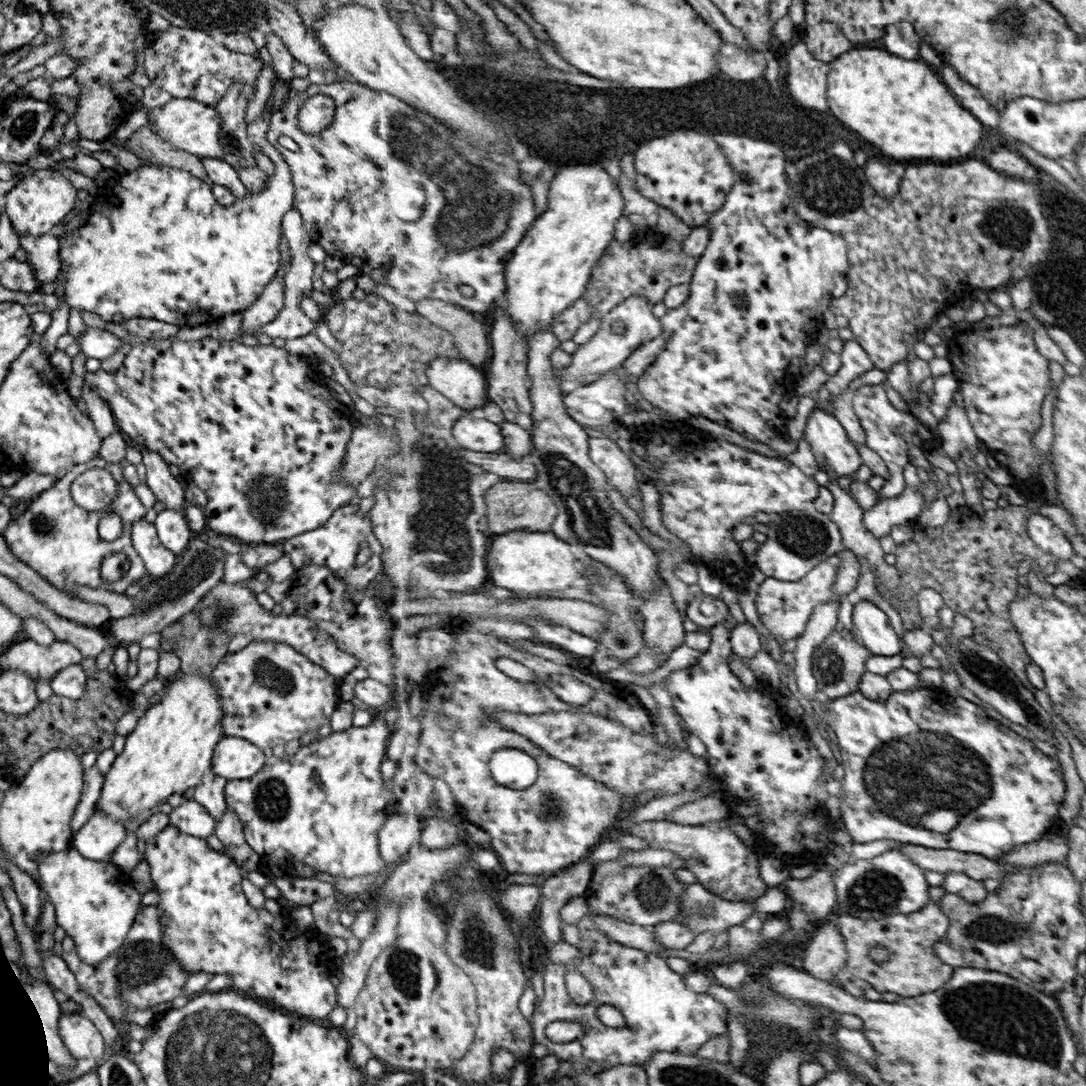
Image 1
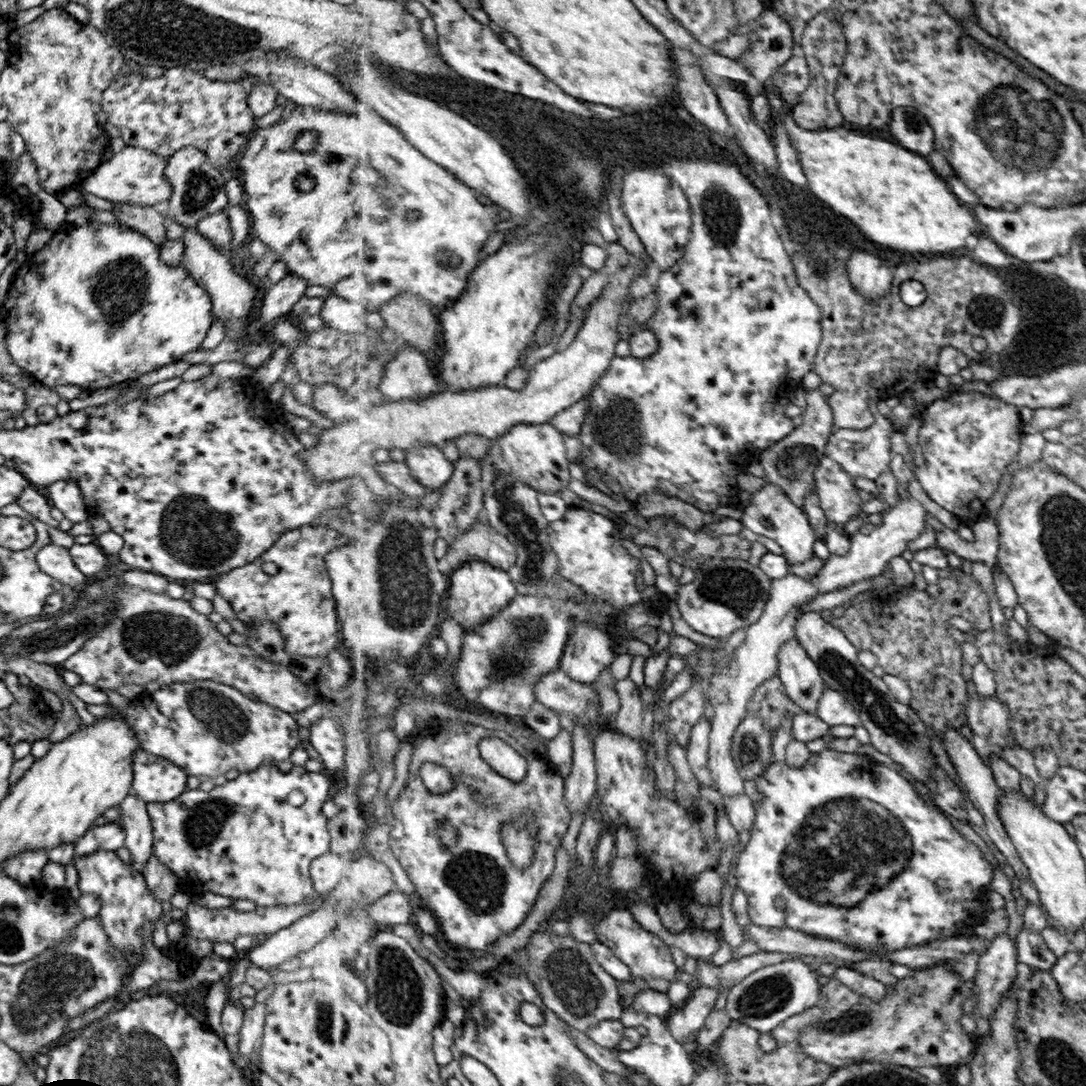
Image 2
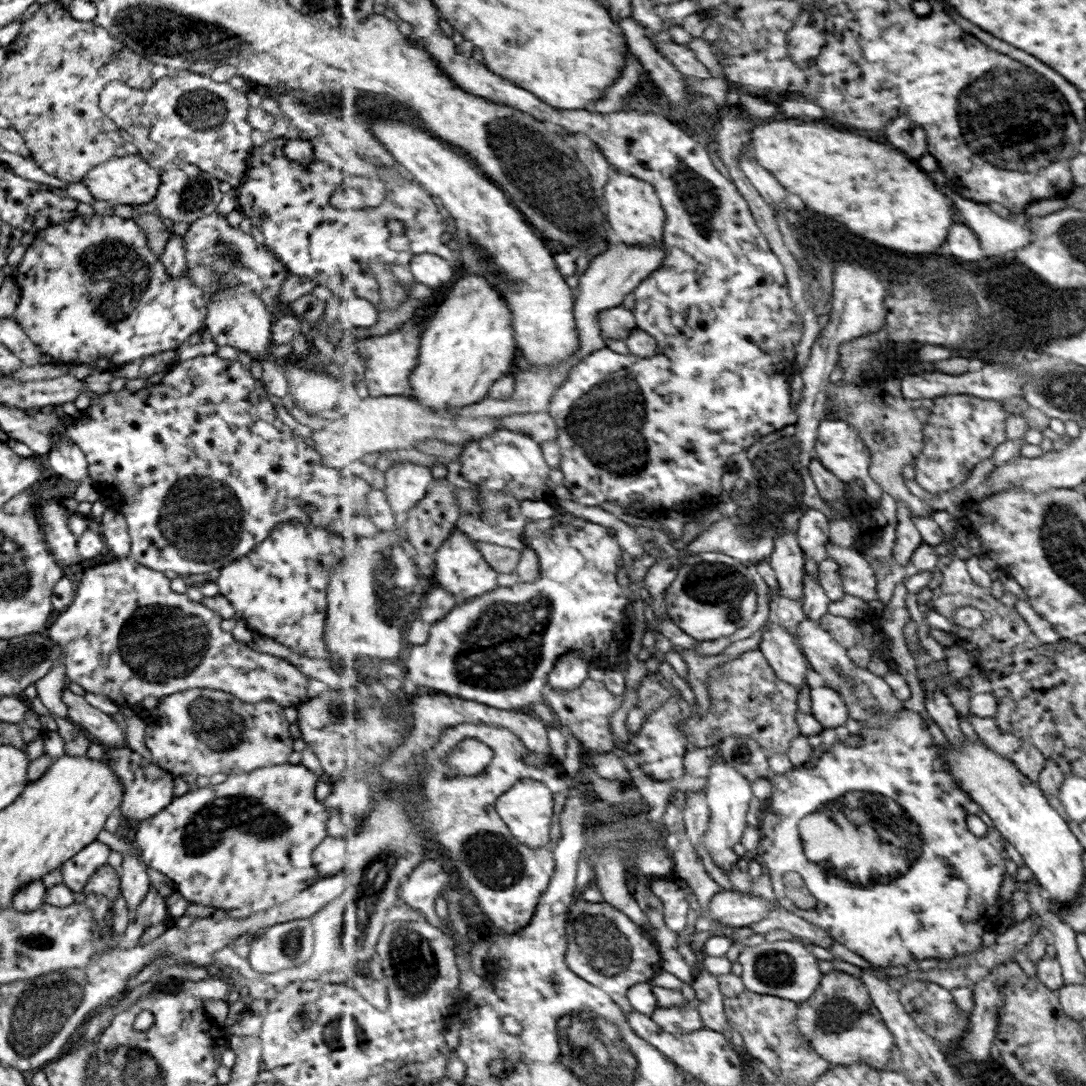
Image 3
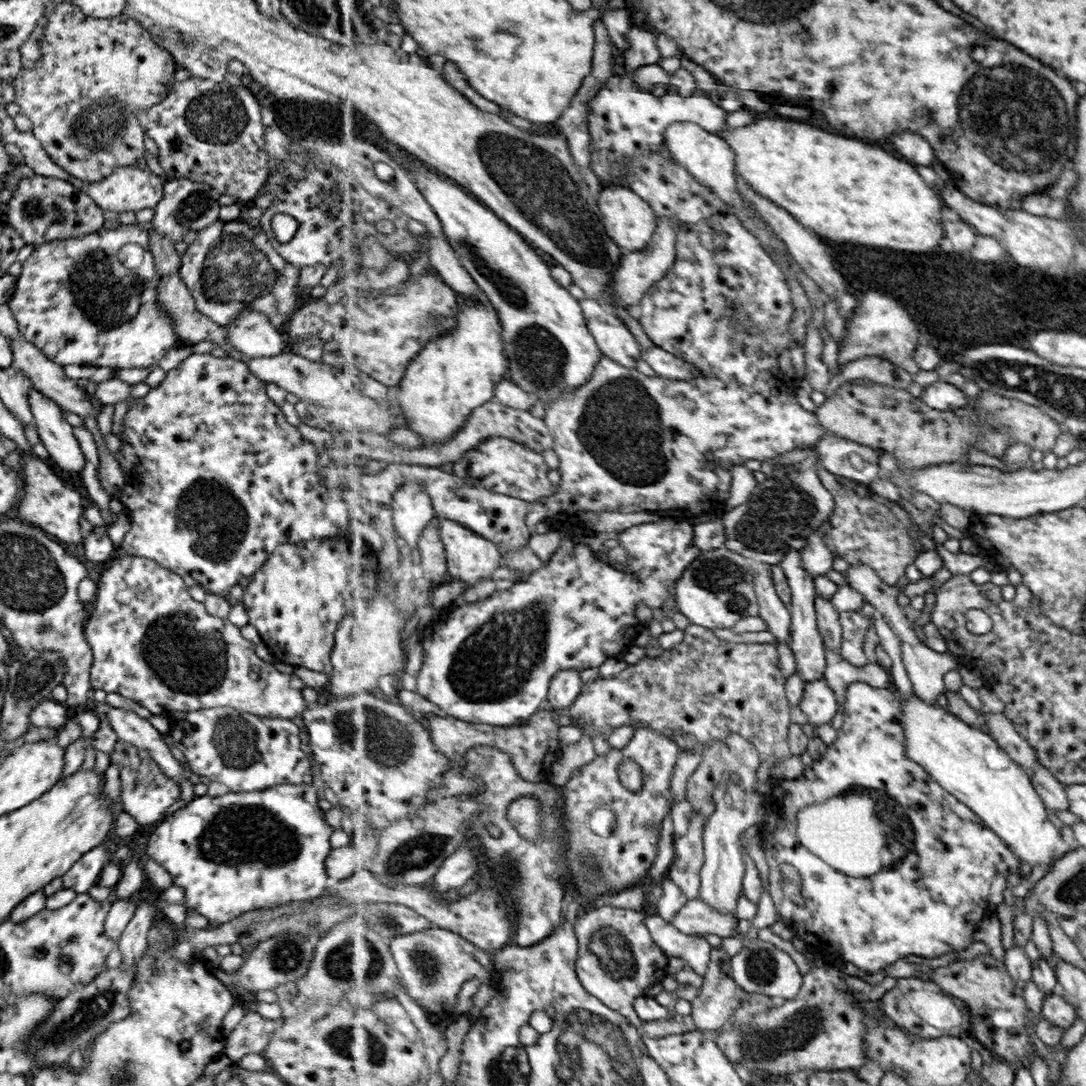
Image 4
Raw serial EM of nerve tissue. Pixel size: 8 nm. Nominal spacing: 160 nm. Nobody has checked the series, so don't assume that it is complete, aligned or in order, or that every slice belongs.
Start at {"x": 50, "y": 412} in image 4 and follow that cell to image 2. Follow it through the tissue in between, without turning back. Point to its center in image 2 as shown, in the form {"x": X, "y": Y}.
{"x": 66, "y": 498}

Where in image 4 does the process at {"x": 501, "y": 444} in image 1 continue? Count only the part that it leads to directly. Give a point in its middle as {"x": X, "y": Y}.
{"x": 412, "y": 509}

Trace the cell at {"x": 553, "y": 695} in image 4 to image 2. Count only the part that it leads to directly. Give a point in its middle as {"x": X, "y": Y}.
{"x": 589, "y": 652}

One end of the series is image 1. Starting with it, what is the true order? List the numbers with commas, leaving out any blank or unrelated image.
1, 2, 3, 4

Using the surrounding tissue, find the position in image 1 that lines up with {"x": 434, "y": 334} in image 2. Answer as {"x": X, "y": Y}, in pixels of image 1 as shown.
{"x": 472, "y": 327}

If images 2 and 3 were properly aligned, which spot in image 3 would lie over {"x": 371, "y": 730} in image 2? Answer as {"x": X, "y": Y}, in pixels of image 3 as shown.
{"x": 364, "y": 718}

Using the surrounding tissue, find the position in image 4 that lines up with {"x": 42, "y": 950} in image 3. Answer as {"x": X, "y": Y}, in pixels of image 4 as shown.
{"x": 36, "y": 947}

